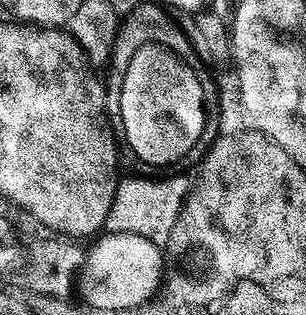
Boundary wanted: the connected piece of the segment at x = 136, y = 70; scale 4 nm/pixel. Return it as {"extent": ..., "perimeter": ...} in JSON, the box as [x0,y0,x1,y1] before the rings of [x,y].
{"extent":[121,43,206,167],"perimeter":[[[155,43],[145,45],[145,49],[137,49],[137,53],[133,53],[133,61],[129,61],[129,73],[123,75],[121,85],[121,117],[125,140],[141,162],[151,167],[167,167],[178,159],[186,160],[203,135],[206,116],[200,72],[189,69],[189,65],[178,59],[168,47],[159,47]]]}

